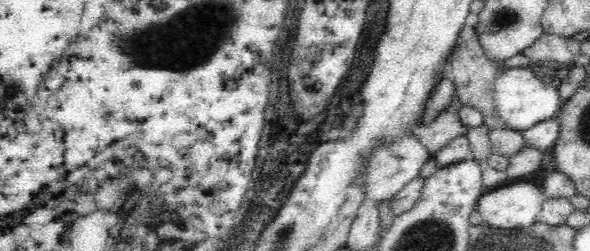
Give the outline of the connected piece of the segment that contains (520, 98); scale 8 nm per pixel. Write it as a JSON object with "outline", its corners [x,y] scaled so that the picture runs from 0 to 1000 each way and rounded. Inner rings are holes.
{"outline":[[[895,267],[861,271],[847,291],[836,347],[836,406],[858,506],[883,522],[917,482],[942,470],[953,414],[944,335],[920,331],[908,287]]]}

